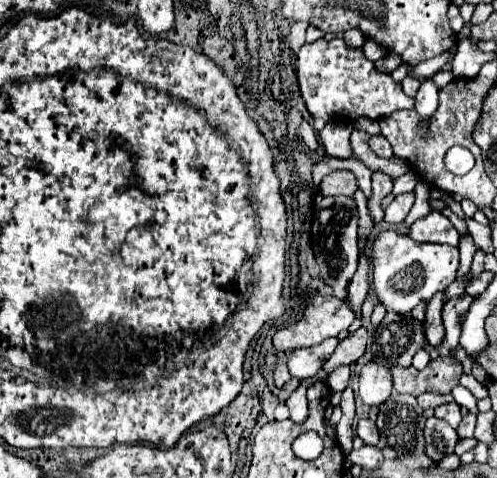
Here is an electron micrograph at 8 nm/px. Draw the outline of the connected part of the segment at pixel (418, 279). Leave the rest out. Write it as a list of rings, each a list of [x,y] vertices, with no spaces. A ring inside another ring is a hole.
[[[384,231],[374,241],[370,253],[370,265],[374,275],[374,293],[378,301],[396,313],[410,313],[420,301],[430,301],[434,293],[444,291],[458,273],[460,257],[458,247],[436,245],[436,243],[416,243],[408,235],[396,231]]]

